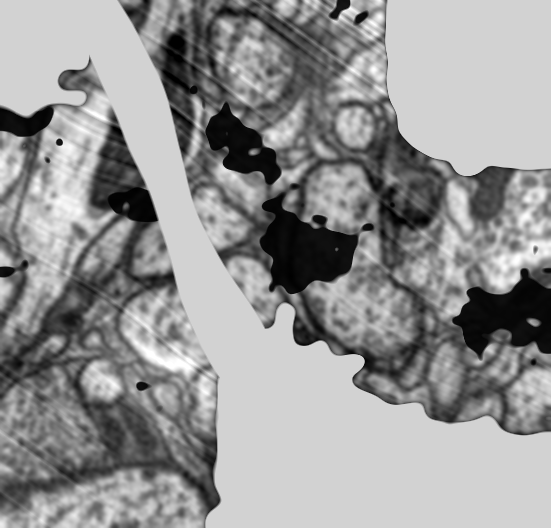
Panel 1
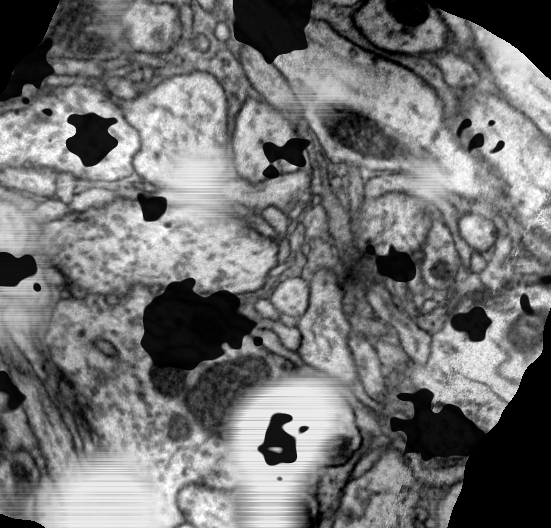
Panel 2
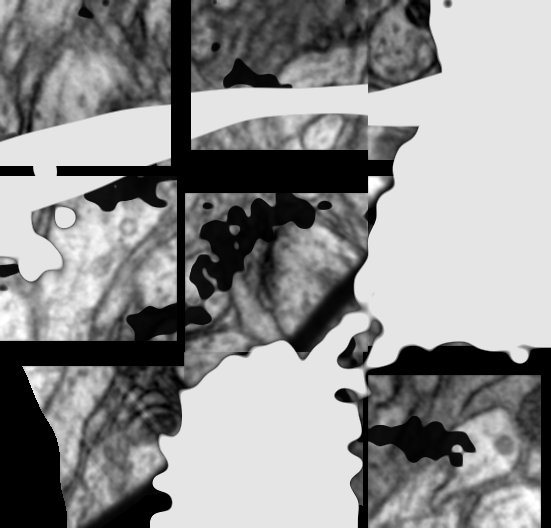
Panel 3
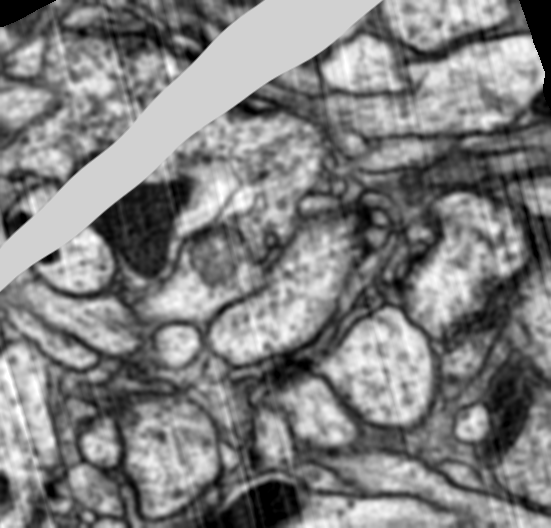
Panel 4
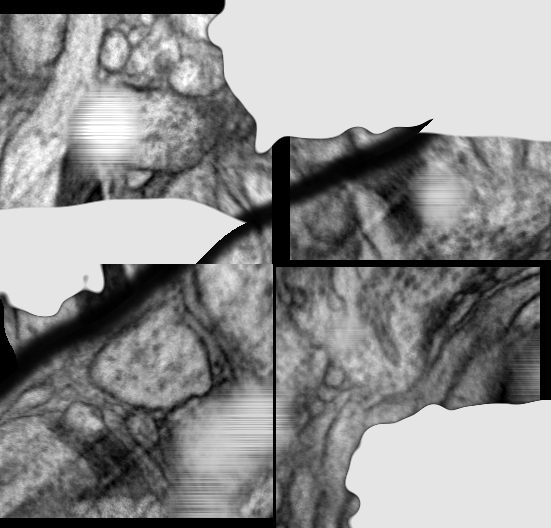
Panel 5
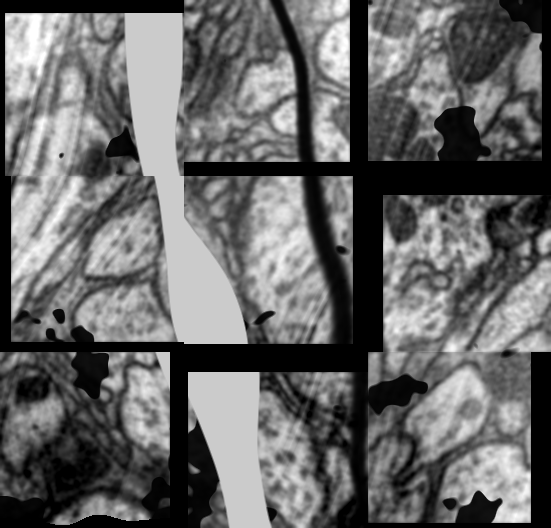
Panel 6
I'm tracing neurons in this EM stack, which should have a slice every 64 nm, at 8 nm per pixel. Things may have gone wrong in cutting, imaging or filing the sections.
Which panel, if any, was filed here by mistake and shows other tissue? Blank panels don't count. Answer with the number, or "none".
none

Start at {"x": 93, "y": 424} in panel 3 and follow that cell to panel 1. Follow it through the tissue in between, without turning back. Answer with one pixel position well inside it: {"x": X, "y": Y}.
{"x": 56, "y": 342}

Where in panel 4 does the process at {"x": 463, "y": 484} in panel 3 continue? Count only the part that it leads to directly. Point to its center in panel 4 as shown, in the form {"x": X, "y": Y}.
{"x": 363, "y": 64}

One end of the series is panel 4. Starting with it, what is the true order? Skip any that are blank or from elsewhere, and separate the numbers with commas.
4, 5, 1, 2, 6, 3

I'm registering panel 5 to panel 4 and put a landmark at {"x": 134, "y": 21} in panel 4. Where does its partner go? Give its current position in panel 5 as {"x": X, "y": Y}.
{"x": 508, "y": 272}

